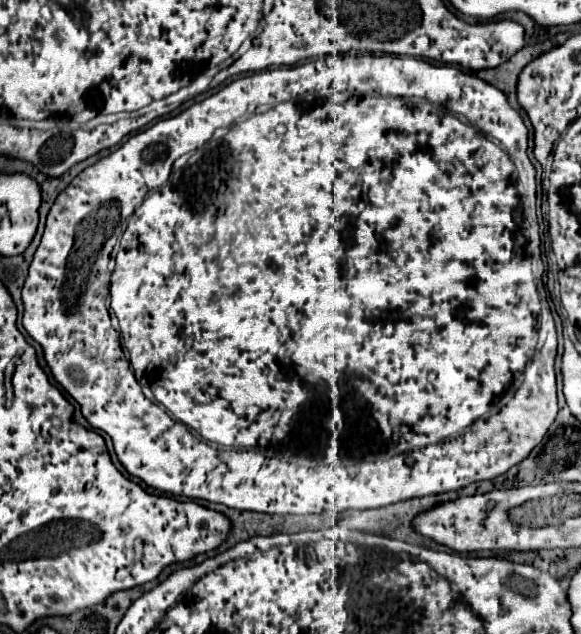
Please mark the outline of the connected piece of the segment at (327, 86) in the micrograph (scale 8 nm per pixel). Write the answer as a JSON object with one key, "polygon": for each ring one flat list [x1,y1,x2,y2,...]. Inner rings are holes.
{"polygon":[[360,53,326,55,326,57,320,57,320,59,296,65,296,67,268,69,268,71,260,71,260,73,254,73,254,75,248,75,248,77,240,77,240,79,232,81,230,85,222,87,218,93,210,95,208,99,204,99,200,103,194,103,192,107,184,109,182,113,178,113,174,117,160,119,152,127,132,135,120,149,116,149,114,153,102,157,98,163,86,167,80,175,76,175,74,181,56,197,54,205,50,207,42,241,40,241,36,253,34,253,34,259,32,259,32,265,28,269,24,289,22,289,22,301,24,301,22,325,28,331,28,335,42,345,44,357,46,357,50,369,52,369,54,379,80,403,82,415,86,417,86,421,94,429,102,429,112,437,114,451,116,451,120,463,126,467,126,471,130,475,142,479,150,487,154,487,158,491,164,491,164,493,184,495,184,497,190,497,190,499,204,499,204,501,212,501,212,503,222,503,222,505,232,507,232,509,246,509,246,511,260,511,260,513,280,513,280,515,286,515,286,513,290,513,290,515,332,513,332,515,338,515,338,513,342,513,346,509,384,507,384,505,392,505,392,503,400,503,400,501,408,501,408,499,416,499,416,497,424,497,424,495,456,491,456,489,462,489,462,487,466,487,466,485,470,485,474,481,494,479,494,477,506,473,508,469,512,469,514,465,518,465,520,461,524,461,530,455,530,451,542,441,542,437,546,435,546,431,550,429,550,425,554,423,554,419,558,415,557,385,554,370,558,347,555,323,548,333,538,331,538,315,545,306,543,301,547,300,547,294,542,282,545,267,541,258,539,225,538,221,536,221,536,181,534,181,536,169,528,159,527,148,528,129,526,129,520,113,510,107,506,95,500,89,496,89,494,85,490,85,490,83,486,83,486,81,482,81,478,77,472,77,472,75,468,75,468,73,456,69,456,67,436,67,430,61,416,59,416,57,410,57,410,61,408,61,408,59,392,57,392,55,360,55],[320,121,340,121,340,125,320,123],[218,127,228,127,228,133,222,139,210,141,212,133],[182,155,190,155,190,161,186,161,184,167,180,167,180,171,174,173,174,161,178,157,182,157],[522,175,524,175,524,179,528,179,528,189,526,189,526,185,522,185],[120,235,122,235,120,249,118,249,118,255,116,255,116,267,112,271,112,283,110,283,108,261,110,261,110,253,112,253,112,249,114,249],[108,285,110,285,110,301,112,301,110,305,112,305,112,309,114,309,114,313,116,313,116,317,120,321,122,341,124,341,124,347,130,351,130,363,132,363,136,373,142,373,146,377,146,381,148,381,148,385,150,385,150,389,154,393,154,399,158,403,152,403,150,399,146,399,146,395,142,393,140,383,136,381,134,373,128,367,130,365,128,359,122,353,120,335,112,327,110,315,106,311],[318,381,320,381,320,407,314,405],[334,409,336,409,336,439,334,439,334,443,330,443,330,437,334,433,334,423,332,423,334,421,332,419]]}

